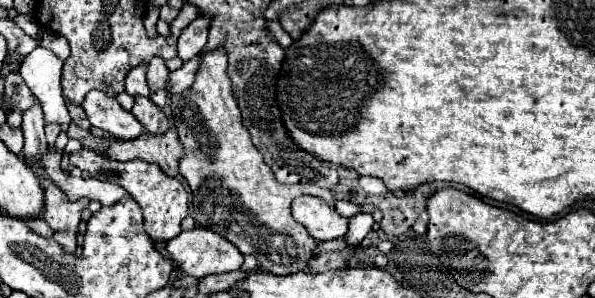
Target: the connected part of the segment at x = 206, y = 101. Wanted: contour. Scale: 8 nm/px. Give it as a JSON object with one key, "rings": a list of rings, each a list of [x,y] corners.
{"rings":[[[224,49],[202,51],[200,69],[196,71],[192,87],[170,99],[172,121],[184,147],[178,171],[194,193],[194,219],[200,227],[234,243],[242,255],[256,257],[264,271],[274,275],[298,273],[308,265],[308,259],[314,257],[312,249],[316,241],[292,217],[292,199],[298,195],[318,196],[330,207],[334,207],[335,200],[328,189],[310,183],[282,185],[276,181],[260,157],[260,151],[254,147],[248,129],[242,125],[226,67],[228,55]]]}

